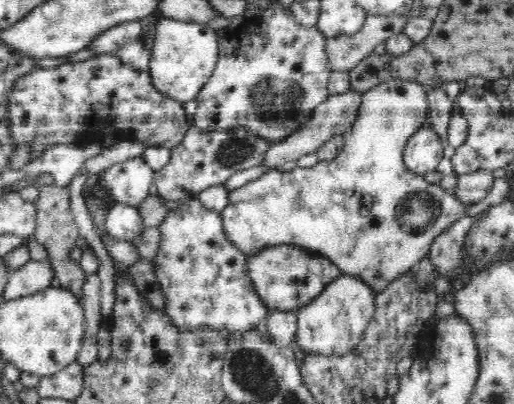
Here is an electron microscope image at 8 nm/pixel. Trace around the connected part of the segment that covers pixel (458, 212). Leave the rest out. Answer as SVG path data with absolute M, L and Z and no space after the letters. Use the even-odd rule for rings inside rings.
M391 79L377 86L370 88L367 92L362 93L361 102L359 103L358 111L356 112L356 119L352 122L348 128L348 131L344 135L344 146L339 152L337 158L333 158L331 162L317 162L315 166L311 168L295 168L291 172L281 172L278 169L271 169L265 174L261 174L259 178L255 178L252 182L247 182L245 186L237 188L228 194L229 204L220 213L223 229L225 229L225 236L229 237L229 241L237 247L237 250L241 250L246 257L251 257L253 253L255 255L260 252L261 249L269 249L275 245L297 245L302 249L307 249L314 254L321 254L321 256L328 258L334 265L337 265L340 272L345 274L346 277L359 278L366 286L373 290L375 294L381 293L381 290L387 290L389 286L397 280L397 278L404 277L409 268L413 268L423 256L427 256L429 248L434 238L437 238L447 226L452 225L455 221L461 218L469 218L469 210L473 210L472 204L477 203L465 203L461 202L460 198L457 198L455 194L443 190L441 186L437 184L429 184L425 180L423 175L414 174L405 167L404 162L404 148L409 141L409 138L413 137L413 134L417 132L425 122L429 110L429 101L427 101L427 93L425 93L426 87L418 82L411 82L401 79Z

